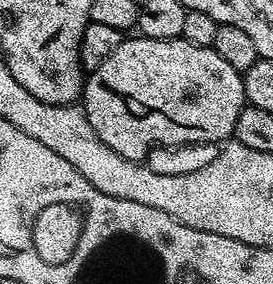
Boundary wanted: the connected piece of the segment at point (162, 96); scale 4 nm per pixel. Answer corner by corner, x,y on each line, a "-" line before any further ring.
141,36
130,37
123,40
120,48
116,48
116,52
112,52
112,56
108,56
108,60
104,60
104,64
100,64
100,68
89,71
88,77
84,82
84,89
80,95
81,105
88,116
88,124
92,124
96,136
100,136
100,140
104,140
104,144
108,144
108,148
112,148
112,152
120,152
120,156
124,156
133,162
142,162
145,159
145,154
153,146
186,146
189,142
218,142
217,144
222,144
227,140
233,139
236,120
243,108
248,104
246,93
244,92
244,84
242,83
242,74
239,70
232,68
232,64
227,64
220,57
220,52
216,52
213,46
188,44
188,40
183,38
152,40

